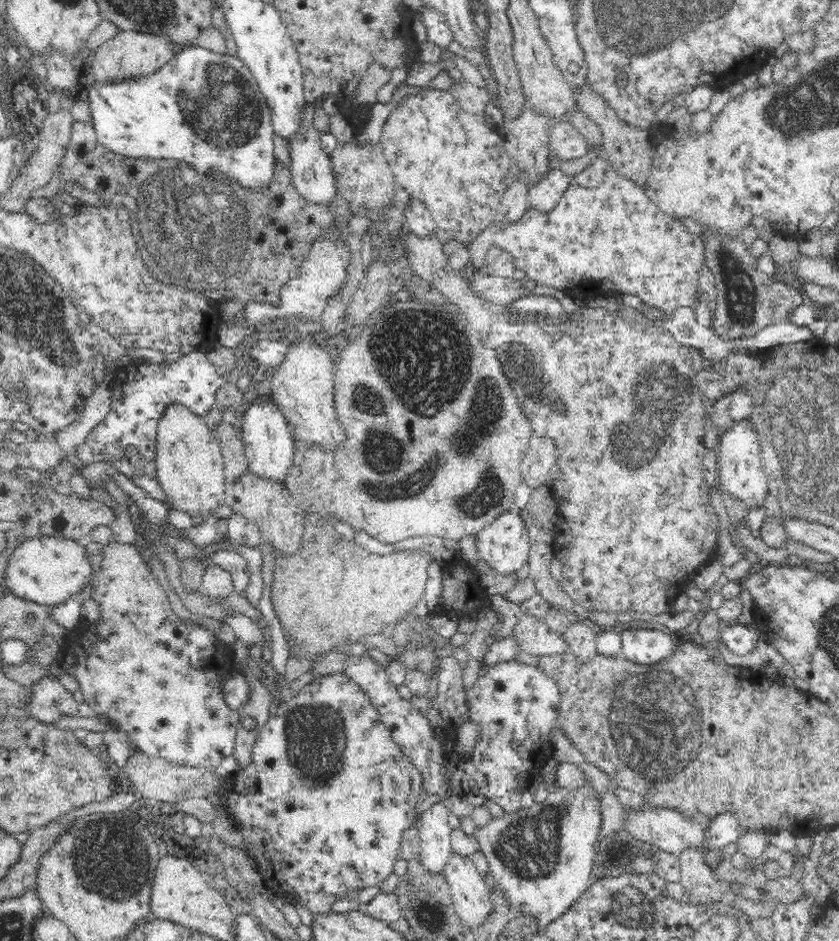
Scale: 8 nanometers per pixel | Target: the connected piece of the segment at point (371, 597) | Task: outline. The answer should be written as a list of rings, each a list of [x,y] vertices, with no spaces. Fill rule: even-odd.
[[[320,520],[322,524],[328,527],[328,531],[320,532],[320,536],[312,536],[295,561],[279,555],[276,557],[278,568],[272,603],[284,628],[289,632],[288,638],[293,642],[292,650],[299,658],[309,657],[312,653],[330,652],[337,645],[346,647],[371,632],[382,632],[406,618],[422,600],[430,576],[428,572],[436,564],[436,558],[428,548],[400,548],[380,556],[380,552],[369,552],[368,548],[345,539],[340,532]]]

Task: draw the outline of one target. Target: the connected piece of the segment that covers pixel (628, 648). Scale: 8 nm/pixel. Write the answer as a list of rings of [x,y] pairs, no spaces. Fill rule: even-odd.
[[[626,630],[621,633],[623,655],[637,665],[654,666],[668,662],[677,646],[664,631]]]

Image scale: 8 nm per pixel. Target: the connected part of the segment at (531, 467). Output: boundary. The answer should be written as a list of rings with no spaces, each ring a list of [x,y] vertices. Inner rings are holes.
[[[531,436],[521,464],[523,479],[529,484],[541,484],[548,479],[555,464],[555,448],[549,437]]]

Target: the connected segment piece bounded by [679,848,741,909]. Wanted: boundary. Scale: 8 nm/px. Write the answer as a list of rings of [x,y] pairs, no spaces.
[[[696,848],[687,849],[679,855],[679,883],[686,893],[682,901],[691,903],[711,904],[723,909],[725,897],[732,898],[739,893],[740,885],[735,886],[726,881],[719,881],[707,866],[705,858]]]

